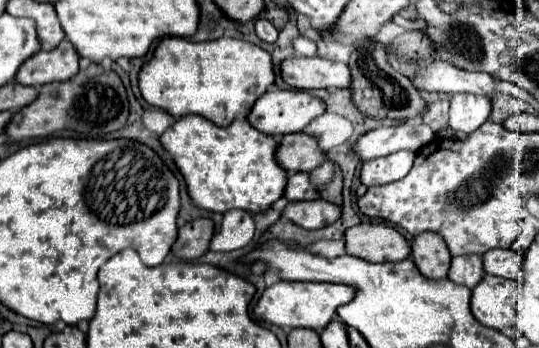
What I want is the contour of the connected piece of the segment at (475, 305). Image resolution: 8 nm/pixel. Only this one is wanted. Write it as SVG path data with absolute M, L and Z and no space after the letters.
M484 275L482 281L472 289L470 307L474 317L482 325L498 331L514 325L516 309L512 297L516 295L518 287L520 287L518 281Z

